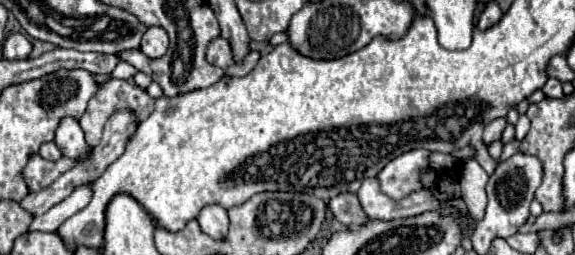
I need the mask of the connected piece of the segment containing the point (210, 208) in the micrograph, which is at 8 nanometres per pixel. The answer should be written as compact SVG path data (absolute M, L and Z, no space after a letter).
M206 205L198 215L202 231L214 239L222 239L228 233L228 211L222 205Z

